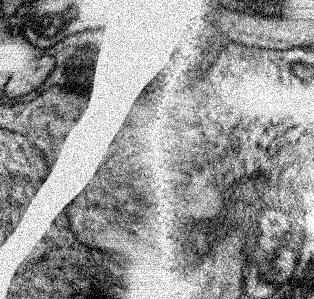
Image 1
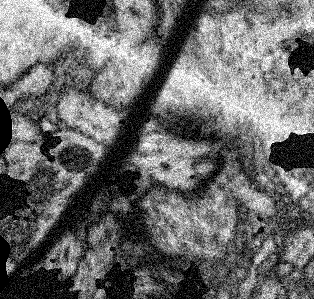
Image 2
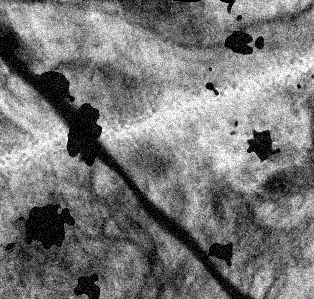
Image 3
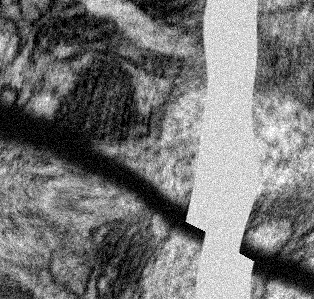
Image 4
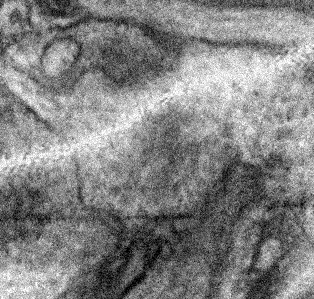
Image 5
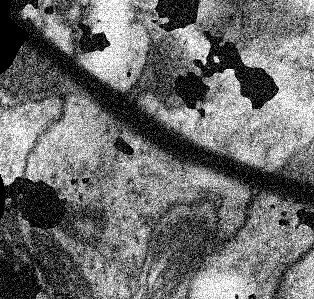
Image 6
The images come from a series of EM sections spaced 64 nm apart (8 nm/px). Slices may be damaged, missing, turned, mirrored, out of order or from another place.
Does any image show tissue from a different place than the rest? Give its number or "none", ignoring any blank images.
none

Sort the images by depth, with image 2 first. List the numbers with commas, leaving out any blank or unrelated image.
2, 3, 5, 1, 6, 4

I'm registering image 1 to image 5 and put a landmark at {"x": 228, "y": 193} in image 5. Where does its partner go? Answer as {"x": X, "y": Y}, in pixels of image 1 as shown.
{"x": 241, "y": 205}

